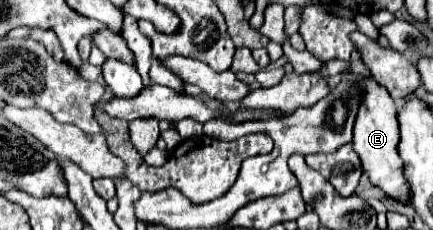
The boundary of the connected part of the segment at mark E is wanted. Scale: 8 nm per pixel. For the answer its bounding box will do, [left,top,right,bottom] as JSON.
[354,79,410,203]

